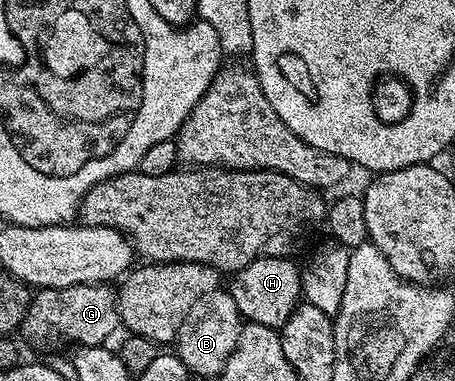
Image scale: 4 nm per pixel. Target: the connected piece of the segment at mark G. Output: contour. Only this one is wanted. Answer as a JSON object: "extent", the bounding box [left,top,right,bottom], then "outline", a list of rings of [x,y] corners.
{"extent":[22,284,121,347],"outline":[[[111,284],[71,285],[65,289],[42,289],[31,298],[24,315],[22,333],[36,345],[47,341],[73,341],[76,347],[100,347],[115,329],[121,328],[116,306],[117,290]]]}

